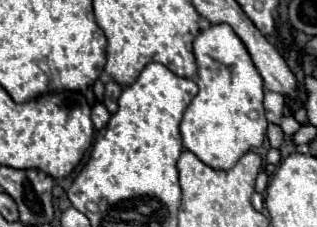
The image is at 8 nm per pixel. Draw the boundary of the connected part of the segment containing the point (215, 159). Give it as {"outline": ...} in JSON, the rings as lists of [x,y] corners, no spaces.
{"outline":[[[216,23],[200,31],[194,39],[194,57],[200,91],[184,111],[180,123],[184,147],[214,169],[230,169],[246,151],[260,147],[266,137],[268,121],[262,107],[264,83],[246,45],[226,23]]]}

